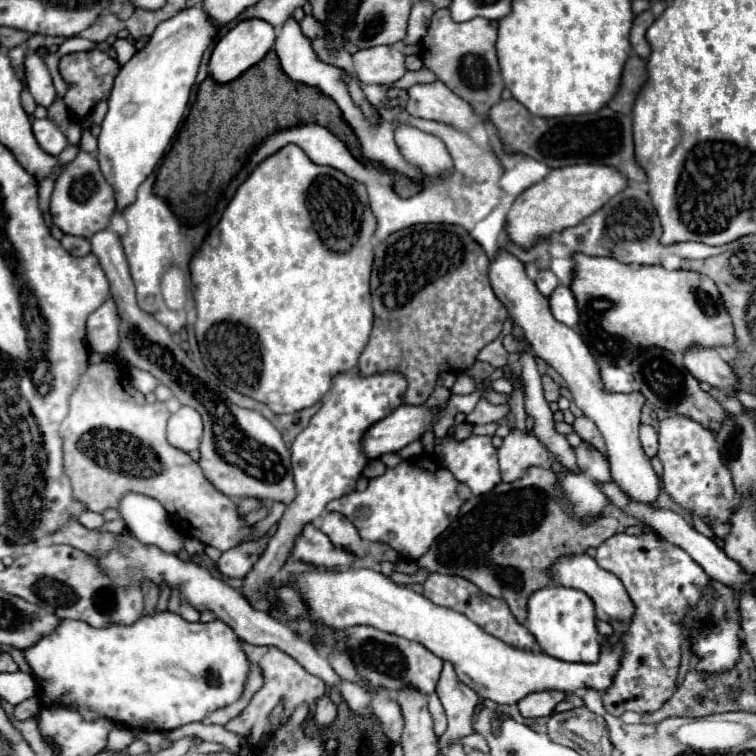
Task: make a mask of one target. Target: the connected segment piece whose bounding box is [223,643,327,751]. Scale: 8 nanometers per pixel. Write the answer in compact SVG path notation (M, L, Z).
M243 643L243 651L245 651L249 663L259 665L261 675L263 675L263 687L251 697L249 705L247 705L237 717L233 717L229 723L225 723L223 727L225 727L227 731L239 735L241 739L245 739L245 741L249 743L249 747L251 747L253 751L257 751L257 749L263 745L263 741L265 741L265 739L273 733L273 729L275 729L275 725L273 725L273 721L271 721L271 711L273 711L281 701L283 701L283 715L281 715L281 723L283 723L283 721L287 721L287 719L293 715L293 711L295 711L299 705L303 705L303 703L307 703L309 707L317 705L319 699L325 695L327 685L325 685L319 677L315 677L315 675L311 675L309 671L305 671L295 659L291 659L287 653L279 651L277 647L253 647L253 645L249 645L249 643Z

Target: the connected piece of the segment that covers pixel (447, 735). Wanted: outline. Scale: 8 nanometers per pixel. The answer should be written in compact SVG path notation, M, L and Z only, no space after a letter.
M451 663L443 665L439 683L437 683L437 695L443 703L443 709L447 713L447 731L439 737L439 749L441 755L447 751L449 745L457 743L461 737L473 733L473 713L477 707L477 693L469 689L465 683L461 683L453 671Z

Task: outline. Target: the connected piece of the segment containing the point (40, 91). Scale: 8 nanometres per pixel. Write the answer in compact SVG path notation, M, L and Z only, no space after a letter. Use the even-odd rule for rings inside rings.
M31 51L25 57L25 81L27 81L27 89L31 91L33 99L37 105L49 107L57 95L53 81L51 81L51 73L47 69L47 63L43 59L43 55Z

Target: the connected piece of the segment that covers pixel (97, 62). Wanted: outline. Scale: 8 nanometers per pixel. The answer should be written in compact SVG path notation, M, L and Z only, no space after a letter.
M87 51L87 53L73 53L73 55L65 55L59 61L59 73L63 77L63 81L67 83L67 97L65 97L65 105L67 109L77 117L83 119L85 115L89 115L95 109L95 103L99 99L109 97L109 91L113 87L113 79L119 73L119 63L115 59L111 59L107 53L103 51Z

